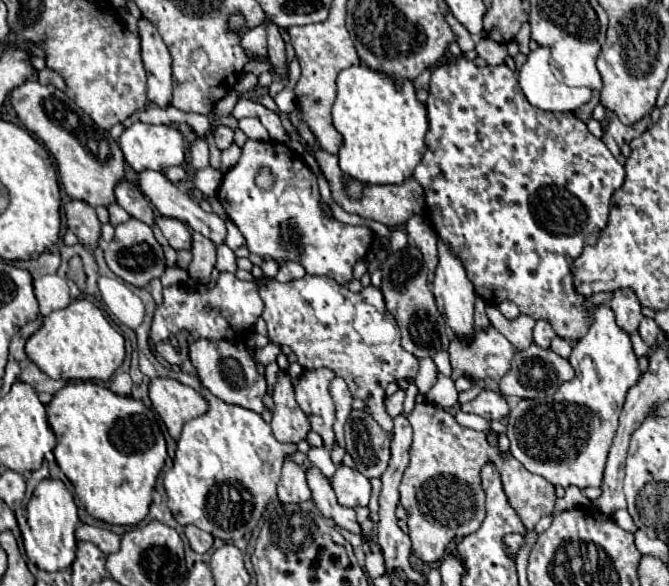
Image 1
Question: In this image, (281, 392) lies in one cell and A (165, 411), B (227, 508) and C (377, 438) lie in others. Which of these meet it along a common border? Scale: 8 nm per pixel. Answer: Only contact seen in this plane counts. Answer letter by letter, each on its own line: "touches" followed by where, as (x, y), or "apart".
A: apart
B: touches (275, 436)
C: apart

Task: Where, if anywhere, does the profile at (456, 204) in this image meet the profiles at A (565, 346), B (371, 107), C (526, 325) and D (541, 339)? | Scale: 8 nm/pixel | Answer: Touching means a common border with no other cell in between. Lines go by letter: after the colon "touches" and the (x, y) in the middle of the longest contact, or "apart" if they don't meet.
A: touches (564, 338)
B: touches (424, 139)
C: touches (528, 314)
D: touches (549, 322)

